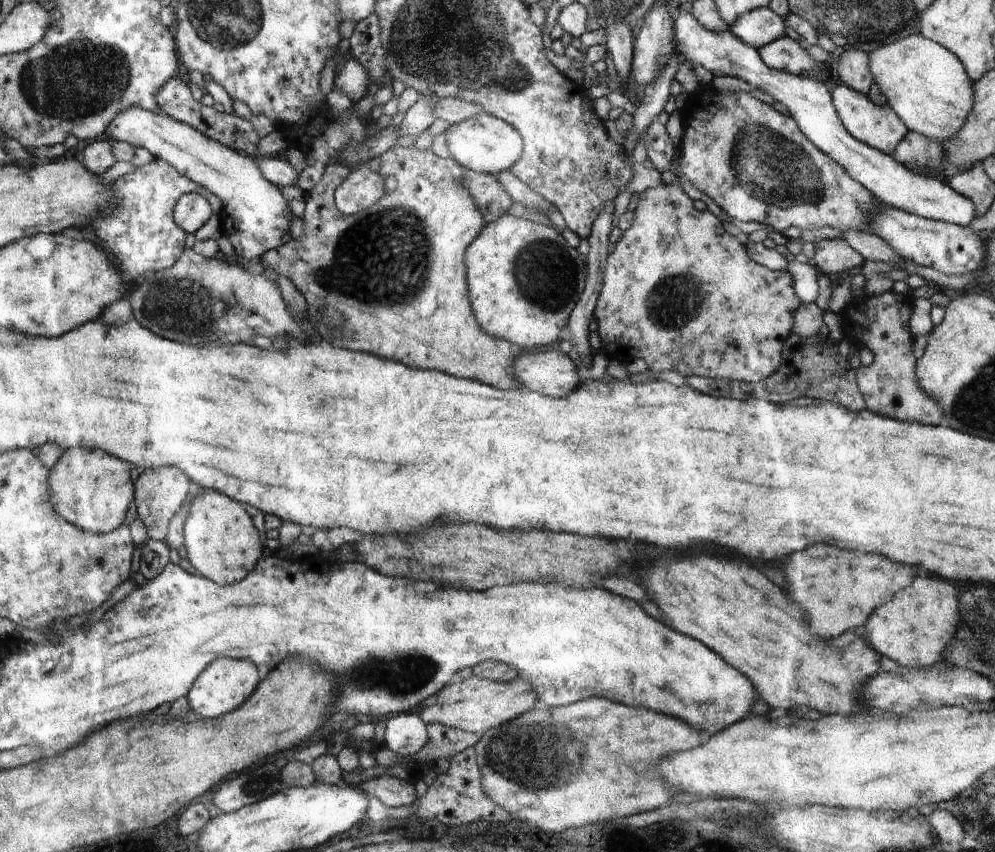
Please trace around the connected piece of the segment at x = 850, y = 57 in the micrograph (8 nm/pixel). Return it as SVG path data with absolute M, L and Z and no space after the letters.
M858 48L845 49L834 65L837 76L848 88L867 94L874 83L870 72L870 56Z

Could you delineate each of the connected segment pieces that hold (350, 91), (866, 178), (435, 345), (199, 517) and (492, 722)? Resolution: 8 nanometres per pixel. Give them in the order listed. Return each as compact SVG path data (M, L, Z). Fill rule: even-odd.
M351 57L344 61L344 68L335 74L334 86L352 98L354 104L366 95L369 84L366 68Z
M686 10L679 12L675 24L676 44L679 44L681 59L692 60L693 64L700 64L711 73L719 76L734 76L749 82L753 87L770 94L774 100L782 102L788 112L796 117L796 124L803 131L804 136L823 150L832 160L839 162L846 171L860 184L864 185L876 199L884 205L903 210L930 220L944 220L952 224L967 226L976 218L975 202L956 192L948 181L938 176L921 175L908 170L896 162L891 154L880 152L856 140L844 128L843 121L835 110L831 98L831 91L824 82L810 76L794 76L787 72L770 68L764 64L759 51L748 46L740 38L736 38L730 30L726 32L710 32L700 24L696 17Z
M415 144L408 147L393 146L388 152L384 152L380 157L371 158L367 161L368 167L372 168L374 172L378 172L384 179L394 176L398 186L393 192L388 192L382 199L379 200L372 207L368 207L359 213L353 215L345 215L341 213L338 206L335 204L335 191L346 176L348 176L348 168L343 164L328 164L325 166L325 171L322 174L321 181L313 188L307 190L305 203L306 207L302 216L304 222L304 230L300 234L300 238L291 238L288 244L284 244L283 247L272 249L266 254L263 254L259 260L265 267L272 268L274 272L286 276L288 280L292 281L292 284L303 294L307 302L307 318L316 326L316 330L320 332L322 340L329 342L331 345L335 345L340 348L352 348L352 350L362 350L362 352L374 352L374 354L380 354L380 356L388 356L392 360L400 360L402 364L408 364L412 368L428 370L428 371L440 371L448 373L454 377L468 378L468 380L478 380L484 384L492 384L496 388L502 388L502 390L521 390L524 388L516 374L514 374L514 352L510 348L510 342L508 340L500 340L500 338L494 338L490 334L484 332L478 326L478 322L474 322L475 316L472 316L472 308L468 283L466 282L466 264L465 264L465 252L466 248L476 240L476 237L480 234L480 231L486 225L483 220L483 214L479 212L478 206L475 204L474 197L471 195L467 188L464 188L463 178L466 176L468 169L463 165L458 164L452 158L438 157L431 148L416 148ZM326 308L336 308L342 318L344 318L344 324L342 328L328 328L324 326L324 310Z
M214 489L206 490L192 502L185 534L185 546L191 563L202 576L218 584L242 582L254 570L262 554L260 536L244 506L231 496L220 494Z
M473 675L444 687L437 695L436 704L421 711L420 718L427 725L442 724L479 736L500 725L510 723L525 712L530 712L534 709L534 702L538 700L532 684L520 676L504 683Z

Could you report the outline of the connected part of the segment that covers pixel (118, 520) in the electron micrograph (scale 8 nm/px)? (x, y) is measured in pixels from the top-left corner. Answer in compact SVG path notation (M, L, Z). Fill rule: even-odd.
M74 448L52 468L52 504L72 524L96 534L118 531L126 524L126 514L136 500L132 468L128 462L108 456L108 452Z

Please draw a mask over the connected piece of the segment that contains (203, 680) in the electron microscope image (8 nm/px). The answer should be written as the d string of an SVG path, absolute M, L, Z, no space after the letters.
M220 658L212 662L211 666L203 672L203 675L196 681L195 687L188 696L192 702L192 708L200 712L202 716L216 718L222 714L228 714L244 704L244 700L256 690L260 682L259 669L256 665L246 658L246 660L232 660L232 658Z

